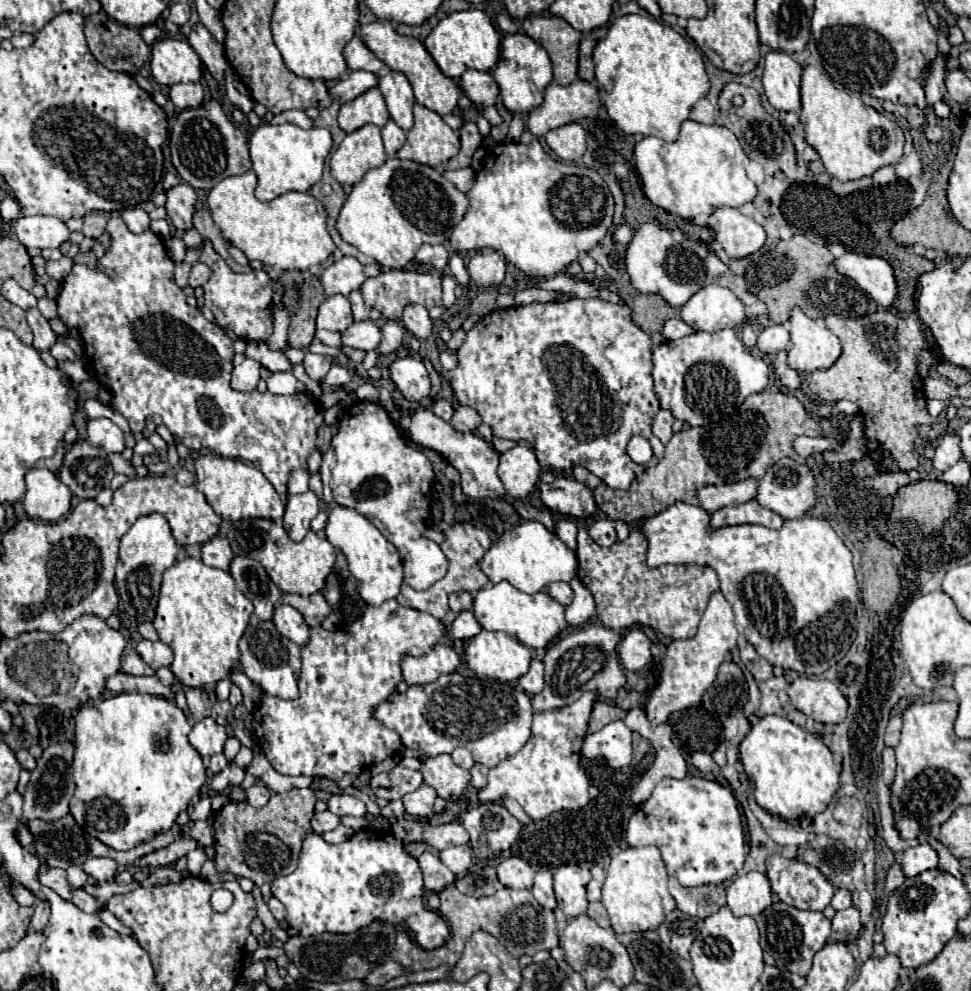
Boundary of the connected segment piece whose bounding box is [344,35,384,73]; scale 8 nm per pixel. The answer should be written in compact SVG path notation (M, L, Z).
M354 35L350 39L350 43L344 47L344 57L346 57L348 69L352 69L352 71L364 69L364 71L376 73L384 67L384 63L366 47L366 43L358 35Z

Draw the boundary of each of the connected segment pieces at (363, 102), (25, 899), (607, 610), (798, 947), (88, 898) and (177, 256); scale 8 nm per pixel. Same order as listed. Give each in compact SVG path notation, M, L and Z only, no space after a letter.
M378 87L344 103L338 113L338 123L340 123L342 131L346 131L346 133L352 133L368 123L384 127L388 123L388 119L390 119L390 113L386 109L386 101Z
M22 885L12 887L12 893L20 905L34 905L34 895L26 887L22 887Z
M638 525L632 527L626 541L618 541L612 547L596 545L584 527L578 531L576 575L594 595L602 625L608 629L646 625L668 639L692 639L710 595L718 591L716 573L698 565L660 565L652 569L646 565L646 547L638 543L646 543Z
M782 901L772 903L766 911L762 911L762 915L756 917L756 923L760 929L764 963L798 975L808 975L814 953L820 951L830 939L830 919L818 911L800 911Z
M76 889L75 905L87 913L95 913L98 908L98 901L83 889Z
M172 237L168 243L166 243L166 247L168 247L168 255L170 255L170 259L174 261L174 263L180 263L180 261L184 261L184 253L186 253L186 245L178 239L178 237Z

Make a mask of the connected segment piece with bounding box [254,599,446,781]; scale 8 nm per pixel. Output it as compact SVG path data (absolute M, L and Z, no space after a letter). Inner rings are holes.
M388 599L388 601L384 601L380 607L368 605L366 611L364 611L358 619L354 619L352 623L348 623L348 625L336 629L336 631L326 631L326 629L322 629L320 625L318 625L318 627L312 627L312 629L310 629L310 639L308 639L308 643L302 647L302 669L300 669L300 679L298 679L300 697L298 697L298 699L292 699L292 701L284 701L284 699L278 699L278 697L274 697L274 695L262 693L260 707L258 707L256 713L254 713L254 719L258 721L258 727L254 729L254 731L256 731L256 739L258 739L260 749L262 749L264 755L268 757L270 765L272 765L278 773L282 773L282 775L294 775L294 777L296 777L296 775L326 777L326 779L332 779L332 781L340 781L342 775L346 775L346 773L358 775L362 769L366 769L366 767L370 767L370 765L376 765L376 763L380 763L380 761L384 761L384 759L388 759L388 757L400 753L400 751L404 749L404 745L402 745L402 741L400 741L400 735L398 735L396 731L388 729L386 725L382 725L382 723L374 717L374 711L376 711L376 707L378 707L380 703L392 701L394 693L398 691L398 683L402 681L402 671L400 671L402 659L404 659L406 655L416 657L416 655L428 653L428 651L444 637L444 633L446 633L446 627L444 627L434 615L424 613L424 611L418 611L418 609L412 609L412 607L402 607L396 599Z

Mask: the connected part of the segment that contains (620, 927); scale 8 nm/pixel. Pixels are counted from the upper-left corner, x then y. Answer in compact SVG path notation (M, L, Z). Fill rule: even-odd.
M628 847L612 857L606 869L602 905L606 907L612 929L618 935L658 929L662 919L676 909L676 901L668 893L668 873L658 847Z

